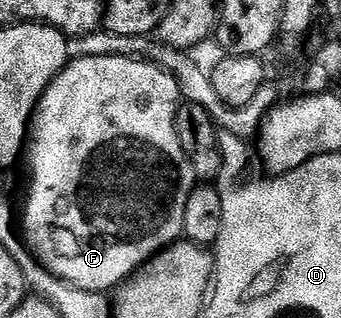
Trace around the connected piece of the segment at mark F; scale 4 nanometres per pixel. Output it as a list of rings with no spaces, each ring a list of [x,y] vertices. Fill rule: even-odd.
[[[99,56],[98,58],[69,60],[68,65],[50,82],[50,86],[42,93],[39,102],[36,104],[36,111],[32,114],[32,123],[28,129],[28,138],[26,141],[26,160],[28,156],[28,193],[24,196],[24,220],[22,216],[22,239],[24,243],[28,245],[28,251],[36,257],[36,261],[38,261],[50,275],[55,276],[57,280],[64,280],[67,284],[73,284],[75,288],[81,288],[87,292],[108,294],[119,288],[129,276],[133,276],[135,272],[140,271],[144,263],[146,263],[151,256],[156,256],[163,248],[170,247],[171,244],[177,243],[177,241],[183,237],[184,227],[182,226],[182,218],[186,215],[186,198],[194,187],[194,177],[192,168],[188,165],[186,154],[182,150],[182,142],[178,142],[176,110],[180,107],[181,103],[182,97],[178,82],[168,71],[164,68],[159,68],[157,64],[152,64],[148,60],[135,60],[132,56]]]

